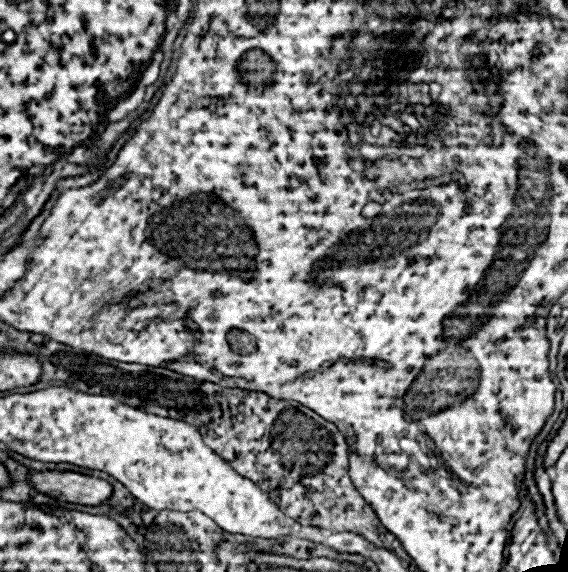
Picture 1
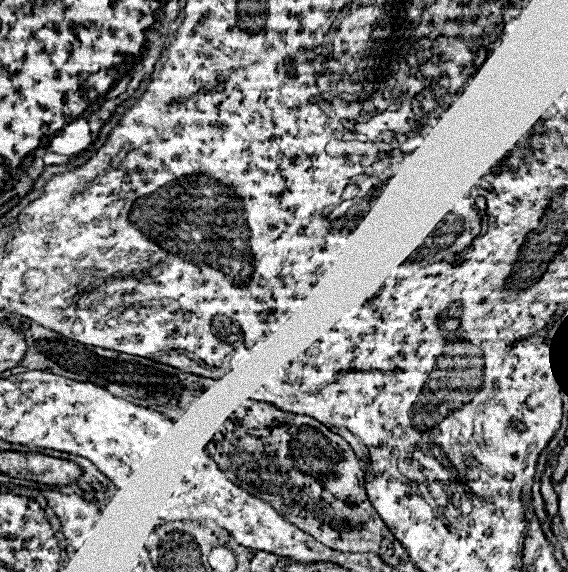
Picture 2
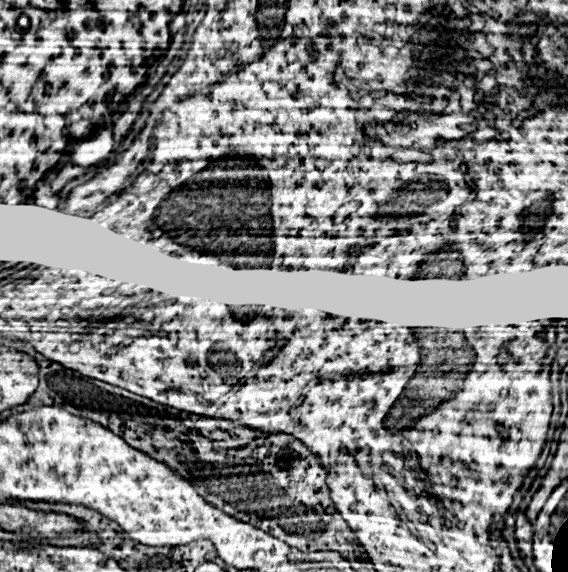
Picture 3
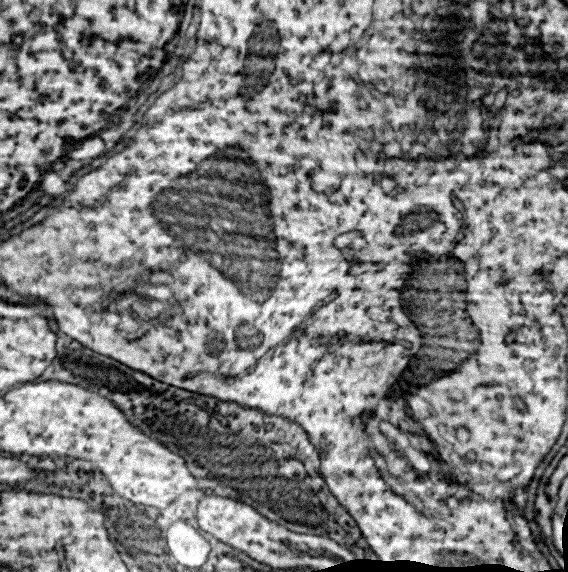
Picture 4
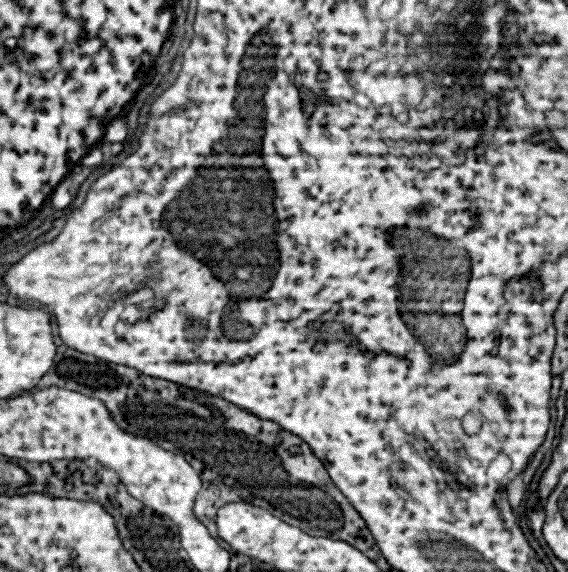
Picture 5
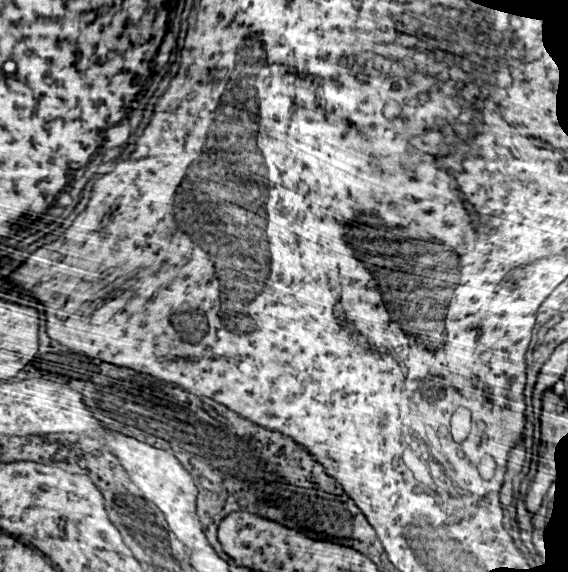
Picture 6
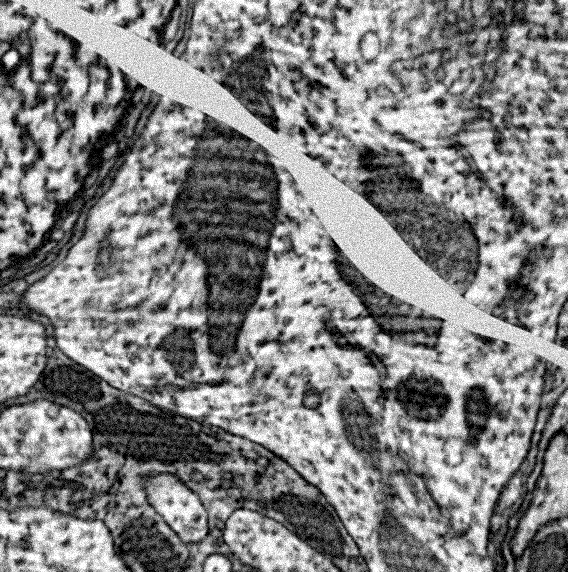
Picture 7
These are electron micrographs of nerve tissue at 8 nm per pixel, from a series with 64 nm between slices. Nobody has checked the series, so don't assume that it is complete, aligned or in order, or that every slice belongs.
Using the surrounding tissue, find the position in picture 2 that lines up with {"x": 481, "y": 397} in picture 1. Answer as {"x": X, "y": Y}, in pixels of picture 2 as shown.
{"x": 490, "y": 404}

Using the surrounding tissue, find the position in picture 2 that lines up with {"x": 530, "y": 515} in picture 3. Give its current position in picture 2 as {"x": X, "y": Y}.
{"x": 553, "y": 486}

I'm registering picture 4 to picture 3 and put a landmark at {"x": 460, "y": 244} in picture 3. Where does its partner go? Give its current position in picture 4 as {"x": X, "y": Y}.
{"x": 453, "y": 269}

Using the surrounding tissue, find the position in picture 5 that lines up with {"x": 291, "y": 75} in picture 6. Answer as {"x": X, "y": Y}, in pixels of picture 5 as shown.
{"x": 303, "y": 91}

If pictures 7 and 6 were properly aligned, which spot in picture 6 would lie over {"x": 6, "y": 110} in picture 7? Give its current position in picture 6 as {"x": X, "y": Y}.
{"x": 9, "y": 106}

